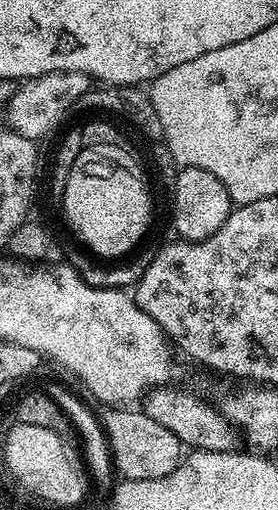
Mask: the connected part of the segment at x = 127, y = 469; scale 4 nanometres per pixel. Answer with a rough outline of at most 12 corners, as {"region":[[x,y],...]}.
{"region":[[142,409],[109,410],[104,428],[115,472],[153,480],[184,447]]}

